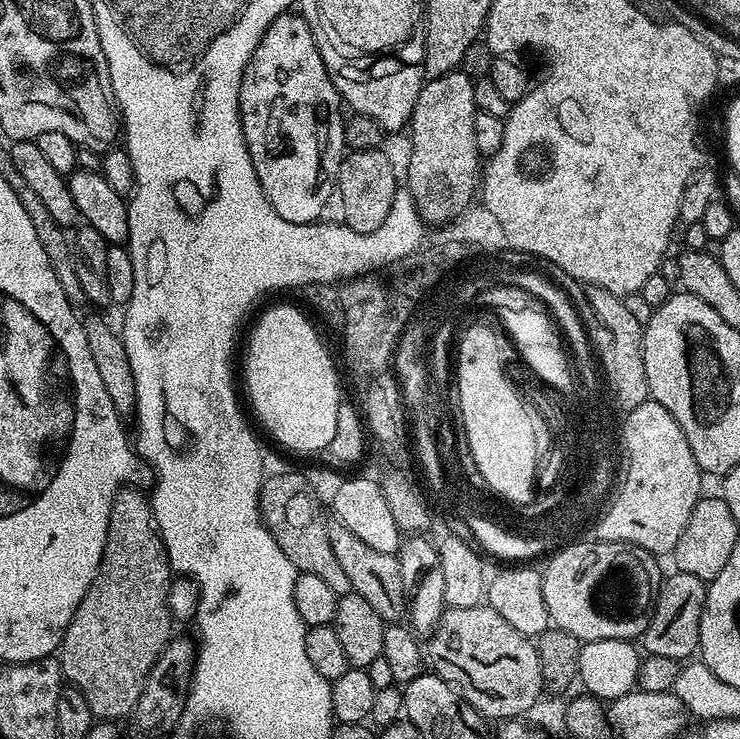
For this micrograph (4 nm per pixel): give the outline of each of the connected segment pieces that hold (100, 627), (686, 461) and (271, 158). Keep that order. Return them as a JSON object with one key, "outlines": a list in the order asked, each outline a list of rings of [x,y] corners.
{"outlines":[[[[132,486],[121,488],[110,506],[110,526],[106,530],[102,562],[90,590],[86,590],[82,602],[78,602],[78,610],[74,610],[58,649],[63,679],[81,692],[87,710],[97,716],[97,721],[120,722],[123,716],[124,719],[131,717],[154,662],[158,662],[162,650],[173,639],[172,612],[168,609],[172,579],[174,573],[168,565],[168,555],[156,528],[156,519],[152,517],[149,497],[135,492]]],[[[649,398],[623,418],[624,489],[620,497],[614,498],[612,512],[606,513],[600,532],[612,540],[636,540],[636,545],[647,552],[675,553],[678,538],[682,538],[682,530],[690,522],[692,507],[702,496],[700,467],[696,465],[690,442],[686,442],[686,434],[682,434],[666,406]]],[[[292,15],[279,16],[270,25],[246,66],[240,87],[240,121],[270,206],[286,222],[310,224],[323,217],[328,199],[333,199],[333,181],[346,155],[346,120],[340,117],[340,93],[323,64],[313,25]]]]}

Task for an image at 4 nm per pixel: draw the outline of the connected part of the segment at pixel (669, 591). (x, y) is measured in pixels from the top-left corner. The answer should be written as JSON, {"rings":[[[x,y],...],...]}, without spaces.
{"rings":[[[679,570],[663,581],[660,592],[656,596],[656,605],[652,607],[652,617],[642,637],[643,651],[647,655],[661,655],[684,662],[691,652],[700,647],[700,623],[704,613],[705,581],[694,578],[694,574],[686,574]]]}

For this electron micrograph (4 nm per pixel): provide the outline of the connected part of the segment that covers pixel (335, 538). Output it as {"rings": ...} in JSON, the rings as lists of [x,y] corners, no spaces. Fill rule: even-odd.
{"rings":[[[338,522],[328,524],[328,537],[330,546],[334,549],[334,558],[338,558],[338,566],[342,566],[342,571],[346,573],[346,578],[350,578],[352,591],[357,592],[386,622],[396,622],[403,617],[406,612],[406,593],[402,582],[402,570],[399,569],[399,558],[396,554],[382,554],[382,550],[370,550],[366,542],[359,540],[346,526]]]}

